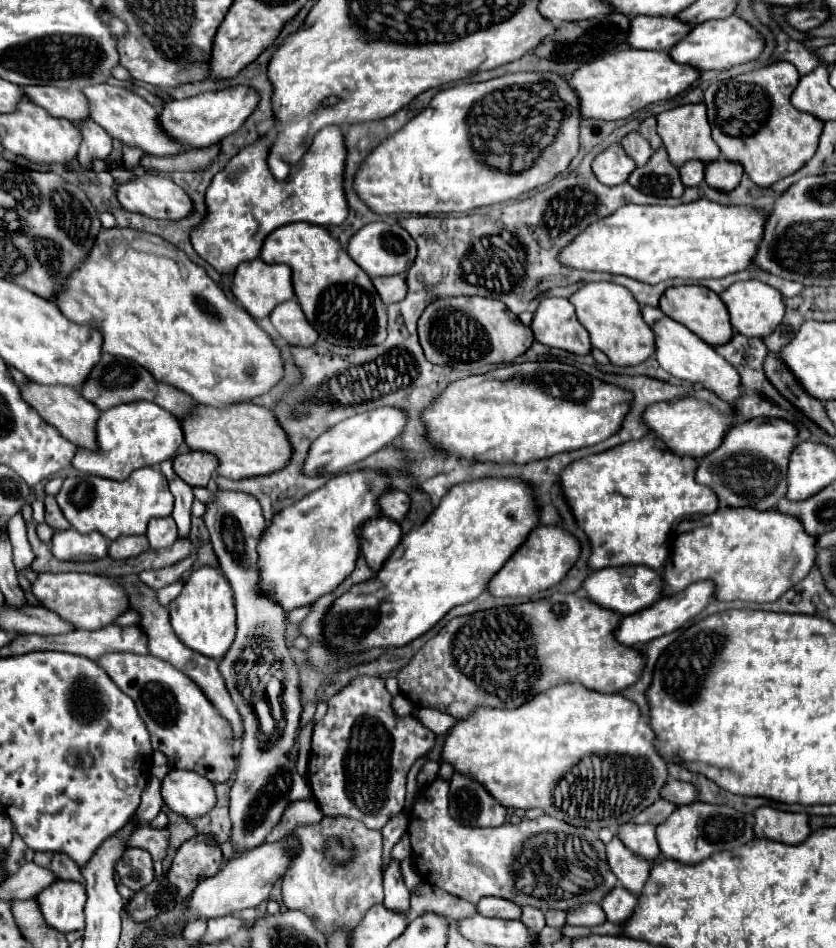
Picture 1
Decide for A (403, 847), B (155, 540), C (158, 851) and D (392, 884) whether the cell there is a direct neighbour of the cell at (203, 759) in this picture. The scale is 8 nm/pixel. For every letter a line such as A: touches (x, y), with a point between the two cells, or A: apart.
A: apart
B: apart
C: apart
D: apart

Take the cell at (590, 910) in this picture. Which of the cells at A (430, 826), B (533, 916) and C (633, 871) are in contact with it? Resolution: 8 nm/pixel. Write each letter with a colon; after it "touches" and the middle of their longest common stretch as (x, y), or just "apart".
A: touches (583, 904)
B: apart
C: apart

